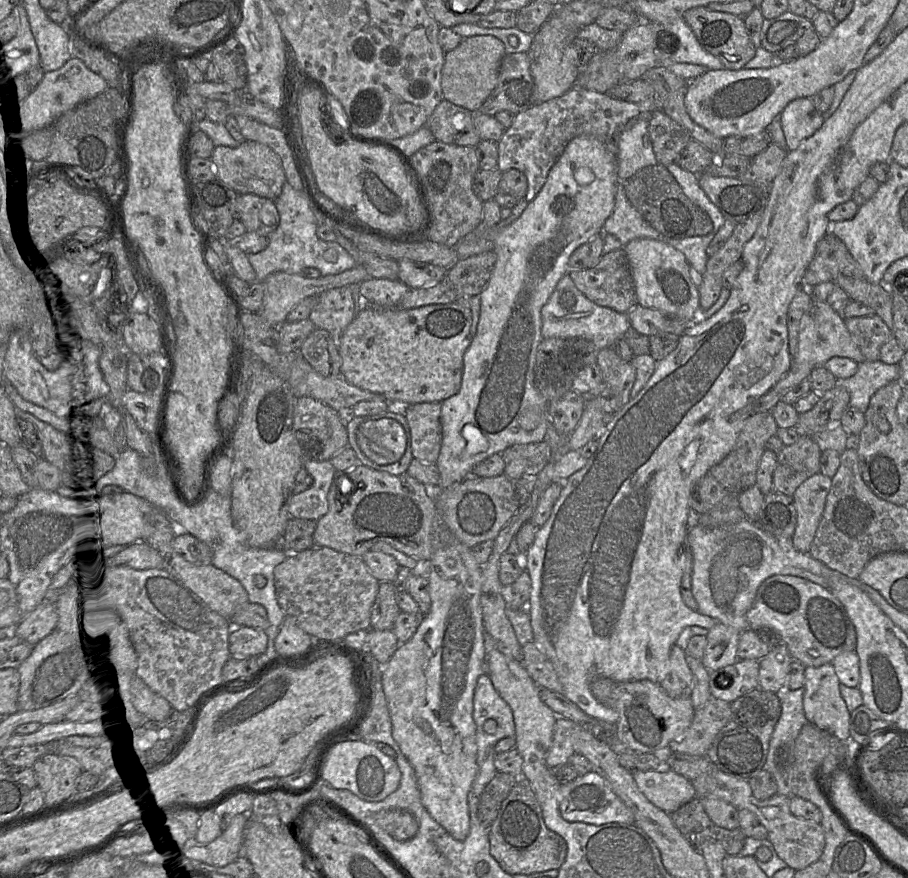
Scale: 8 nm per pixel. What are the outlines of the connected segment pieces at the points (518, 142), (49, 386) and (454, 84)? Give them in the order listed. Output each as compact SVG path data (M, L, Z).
M574 86L562 96L546 102L535 103L515 115L512 125L505 129L502 137L497 142L498 161L496 168L501 172L517 169L524 173L528 183L525 200L531 202L542 189L549 171L572 139L579 136L592 136L604 142L616 153L616 141L625 126L638 118L647 118L649 123L650 114L657 109L658 102L654 99L637 103L625 102L614 98L609 93L599 93Z
M13 330L4 358L4 379L22 398L58 415L68 413L91 398L109 394L109 386L101 371L99 345L89 339L72 339L57 363L45 367L35 356L28 333Z
M492 35L463 38L456 48L445 53L441 72L443 99L478 113L478 109L496 87L500 64L505 54L503 42Z

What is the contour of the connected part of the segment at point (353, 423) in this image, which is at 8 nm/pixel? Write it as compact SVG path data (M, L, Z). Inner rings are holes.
M392 406L388 411L369 416L346 416L347 441L358 459L358 463L393 476L407 472L414 458L411 450L411 435L408 423L400 407Z

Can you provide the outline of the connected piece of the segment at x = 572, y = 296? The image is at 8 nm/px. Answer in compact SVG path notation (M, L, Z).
M566 273L557 283L548 301L541 309L543 339L580 337L592 341L598 349L611 347L630 329L627 313L620 313L590 301L577 289Z

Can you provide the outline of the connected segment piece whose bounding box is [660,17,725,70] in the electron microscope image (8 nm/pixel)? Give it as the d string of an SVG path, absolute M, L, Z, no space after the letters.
M683 17L660 24L664 31L675 36L676 47L670 53L671 63L690 63L705 66L708 70L725 69L721 61L706 51L697 41L692 29Z

